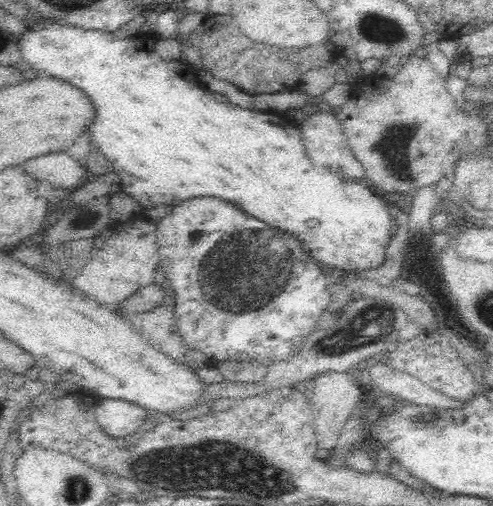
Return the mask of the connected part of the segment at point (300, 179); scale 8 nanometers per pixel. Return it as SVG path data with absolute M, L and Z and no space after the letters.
M34 16L39 20L32 20L29 31L17 36L23 61L40 75L62 79L90 97L98 111L86 131L90 133L90 145L98 147L110 161L121 179L121 191L145 209L166 203L170 207L190 197L220 197L268 225L292 233L302 241L310 257L326 266L349 272L374 269L383 263L384 249L398 223L362 183L342 183L336 175L320 177L306 157L297 125L284 114L256 113L216 101L210 91L198 85L196 75L188 69L191 66L184 60L164 61L154 49L156 39L149 34L116 39L112 32L85 30Z

